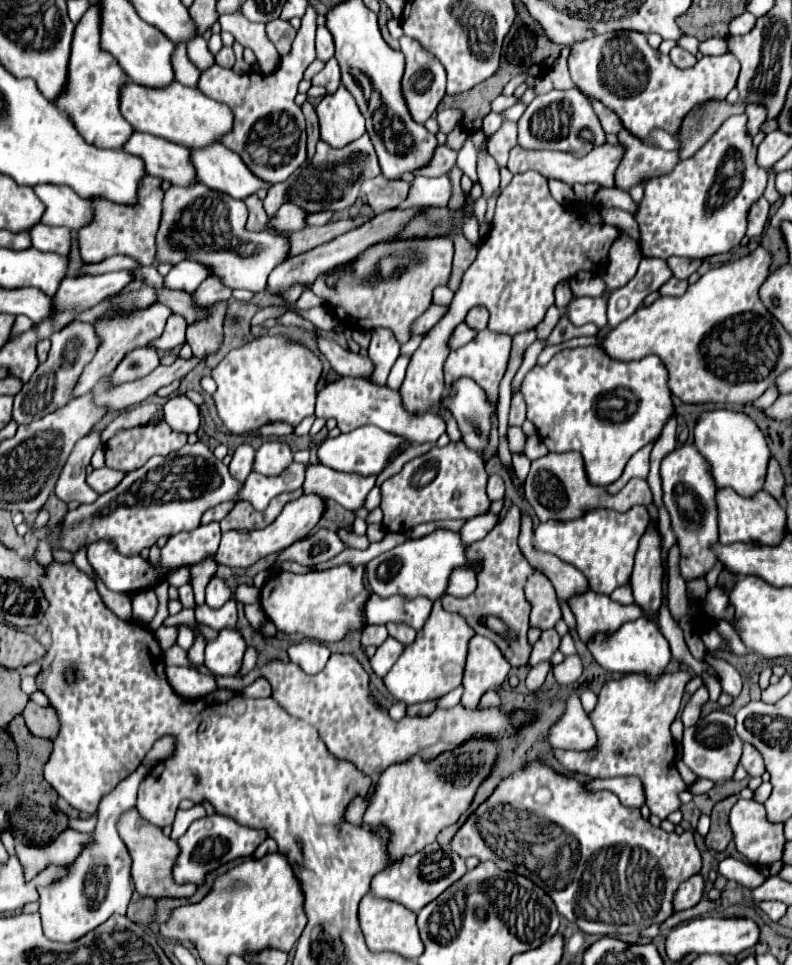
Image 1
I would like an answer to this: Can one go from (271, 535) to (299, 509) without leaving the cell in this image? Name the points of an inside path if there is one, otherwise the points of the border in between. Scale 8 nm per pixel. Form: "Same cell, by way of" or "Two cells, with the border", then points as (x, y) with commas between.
Same cell, by way of (285, 522)

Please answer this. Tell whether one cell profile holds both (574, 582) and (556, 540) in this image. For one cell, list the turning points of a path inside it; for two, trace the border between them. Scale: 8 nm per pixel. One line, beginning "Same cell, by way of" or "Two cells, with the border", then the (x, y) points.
Two cells, with the border (533, 530), (532, 542), (534, 548), (541, 553), (553, 554), (560, 558), (562, 562), (575, 566), (587, 578), (589, 589)

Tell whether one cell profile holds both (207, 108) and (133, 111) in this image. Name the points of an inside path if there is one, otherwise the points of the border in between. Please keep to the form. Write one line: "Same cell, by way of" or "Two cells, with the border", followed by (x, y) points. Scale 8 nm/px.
Same cell, by way of (187, 111)

